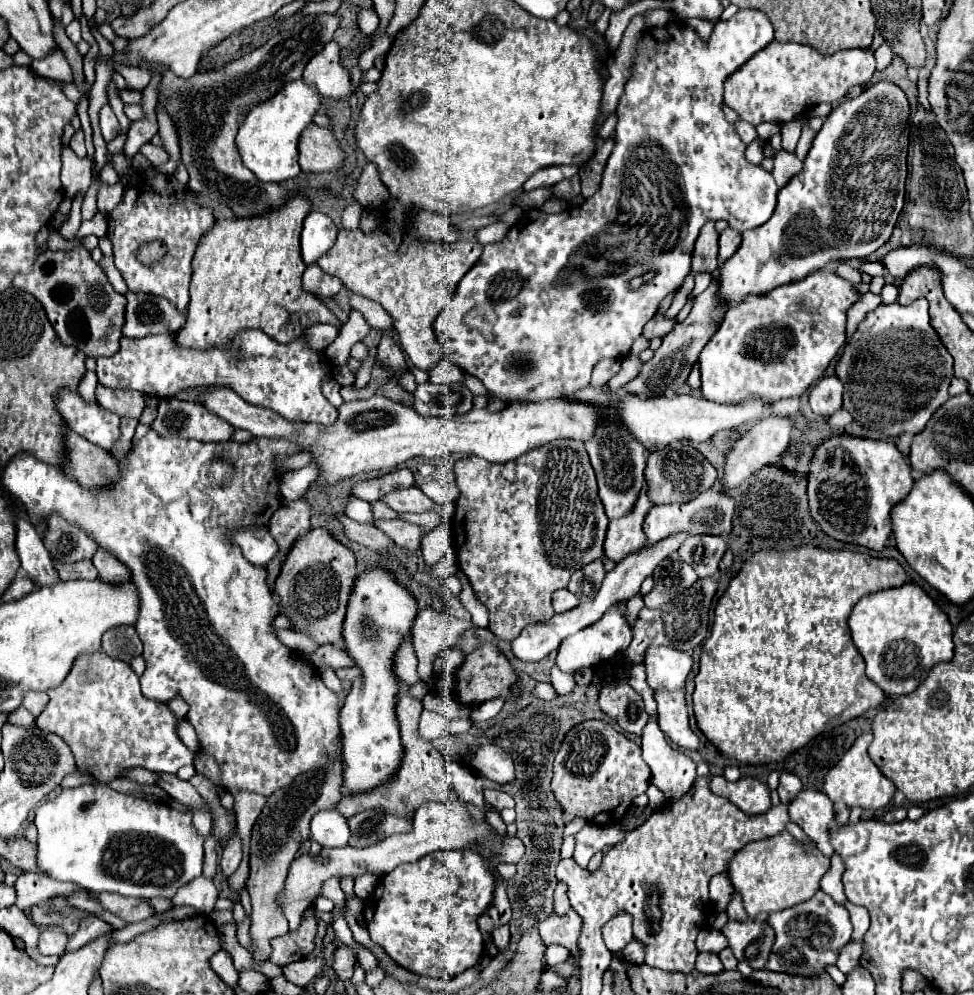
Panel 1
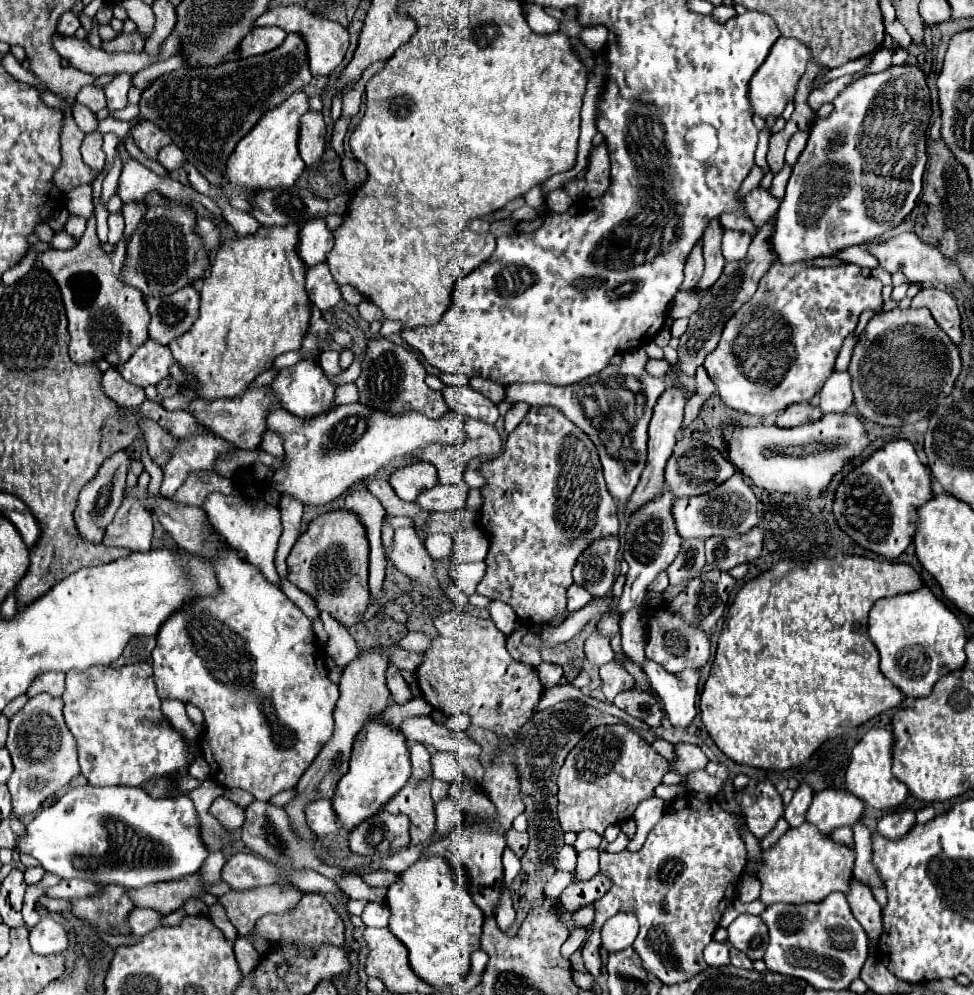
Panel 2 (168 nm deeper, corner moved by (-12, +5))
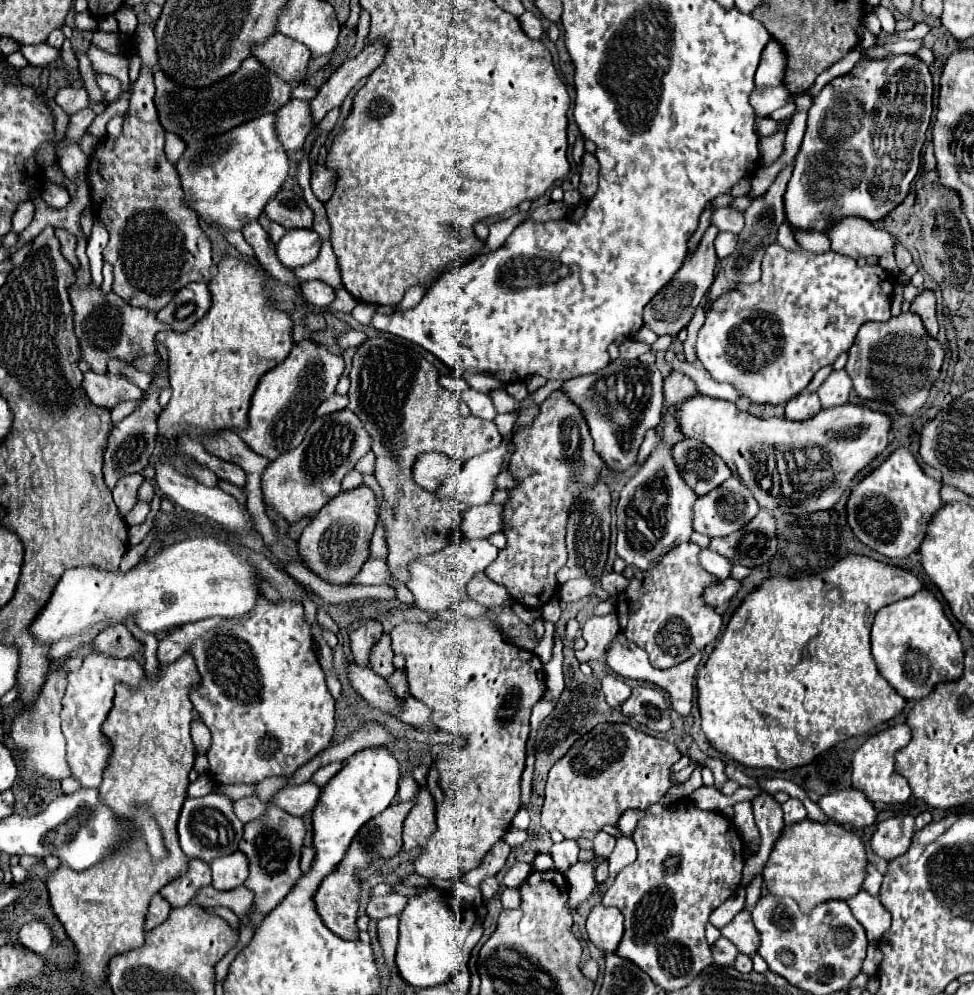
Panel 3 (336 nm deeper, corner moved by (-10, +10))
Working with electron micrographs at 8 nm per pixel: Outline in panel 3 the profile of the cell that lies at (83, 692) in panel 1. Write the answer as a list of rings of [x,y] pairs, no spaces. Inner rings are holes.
[[[92,652],[84,658],[82,668],[70,672],[66,680],[68,684],[66,684],[66,694],[62,698],[60,718],[62,718],[62,732],[68,744],[68,764],[72,768],[72,776],[80,780],[82,788],[98,788],[102,782],[102,774],[108,768],[112,756],[112,742],[102,732],[102,724],[112,708],[114,686],[126,684],[132,690],[140,688],[144,680],[144,668],[134,658],[118,660],[106,654]]]

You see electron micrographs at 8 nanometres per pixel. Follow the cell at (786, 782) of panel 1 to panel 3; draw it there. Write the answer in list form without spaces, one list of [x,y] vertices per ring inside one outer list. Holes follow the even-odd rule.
[[[798,798],[786,800],[782,804],[782,810],[784,810],[784,822],[786,822],[786,826],[796,824],[796,822],[800,822],[800,820],[806,818],[806,808],[804,808],[804,804]]]

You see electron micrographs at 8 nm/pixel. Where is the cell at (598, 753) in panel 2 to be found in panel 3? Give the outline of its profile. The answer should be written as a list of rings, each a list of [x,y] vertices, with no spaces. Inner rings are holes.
[[[598,724],[594,730],[584,734],[574,742],[574,746],[562,756],[548,772],[546,796],[542,806],[542,828],[548,832],[558,830],[564,838],[588,838],[594,840],[604,824],[616,824],[628,808],[646,810],[648,806],[660,802],[670,782],[670,766],[680,760],[680,752],[674,744],[664,738],[648,736],[640,730],[634,730],[630,724]]]

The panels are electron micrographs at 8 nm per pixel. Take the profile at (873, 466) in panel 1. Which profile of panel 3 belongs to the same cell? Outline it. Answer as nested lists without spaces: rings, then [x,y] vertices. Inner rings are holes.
[[[896,448],[878,468],[866,474],[846,502],[848,524],[856,538],[888,558],[904,558],[916,552],[926,534],[926,522],[942,506],[940,482],[928,478],[908,448]]]

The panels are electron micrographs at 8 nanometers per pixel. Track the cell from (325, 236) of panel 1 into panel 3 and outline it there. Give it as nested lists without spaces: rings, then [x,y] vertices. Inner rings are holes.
[[[288,230],[276,244],[278,260],[288,268],[310,264],[320,252],[322,240],[314,230]]]

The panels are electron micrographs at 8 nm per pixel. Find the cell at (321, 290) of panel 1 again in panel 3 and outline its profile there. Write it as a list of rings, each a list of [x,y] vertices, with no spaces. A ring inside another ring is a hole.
[[[322,280],[304,282],[302,294],[304,294],[304,300],[314,306],[330,306],[334,302],[334,288]]]

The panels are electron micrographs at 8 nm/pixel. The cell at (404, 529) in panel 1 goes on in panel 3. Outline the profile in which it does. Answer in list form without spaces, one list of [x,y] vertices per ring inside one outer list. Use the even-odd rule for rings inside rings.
[[[482,504],[470,506],[460,516],[462,534],[468,538],[488,538],[494,532],[500,532],[500,512],[502,506],[496,504]]]

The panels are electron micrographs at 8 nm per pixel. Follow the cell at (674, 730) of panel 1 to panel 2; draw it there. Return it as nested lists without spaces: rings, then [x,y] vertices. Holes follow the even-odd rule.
[[[646,659],[642,671],[648,677],[648,685],[660,695],[666,705],[668,721],[674,727],[688,727],[696,717],[696,697],[698,697],[698,671],[682,671],[678,675],[664,671],[658,663]]]

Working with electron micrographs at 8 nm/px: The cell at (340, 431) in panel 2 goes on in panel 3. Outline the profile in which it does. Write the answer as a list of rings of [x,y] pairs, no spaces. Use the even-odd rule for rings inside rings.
[[[344,408],[340,412],[316,418],[308,428],[306,442],[302,442],[296,450],[286,450],[264,470],[264,502],[270,504],[290,524],[304,516],[314,516],[328,500],[342,492],[342,478],[356,466],[356,462],[364,454],[370,452],[370,448],[372,438],[368,430],[364,430],[364,424],[360,424],[356,414],[352,414],[352,410]]]

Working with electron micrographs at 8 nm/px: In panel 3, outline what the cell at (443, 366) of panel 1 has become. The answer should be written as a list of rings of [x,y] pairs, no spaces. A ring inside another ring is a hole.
[[[506,388],[490,390],[488,396],[492,398],[492,402],[494,402],[494,406],[496,406],[496,410],[498,410],[500,414],[502,414],[502,412],[514,412],[514,410],[520,406],[520,402],[516,402],[516,400],[506,392]]]

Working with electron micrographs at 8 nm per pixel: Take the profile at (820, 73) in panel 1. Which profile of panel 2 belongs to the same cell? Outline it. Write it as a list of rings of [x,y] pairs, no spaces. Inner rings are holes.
[[[780,37],[774,43],[770,55],[766,57],[762,67],[754,73],[754,79],[750,81],[750,103],[758,117],[766,119],[768,115],[774,115],[774,117],[782,115],[786,103],[794,99],[796,83],[800,81],[808,61],[810,61],[810,51],[806,51],[806,47],[802,47],[802,43],[798,43],[796,39]]]

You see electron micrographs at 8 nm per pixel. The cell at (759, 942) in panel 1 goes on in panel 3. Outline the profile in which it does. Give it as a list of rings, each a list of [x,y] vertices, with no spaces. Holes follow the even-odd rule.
[[[748,910],[738,912],[724,928],[722,928],[722,936],[728,938],[740,952],[754,956],[758,952],[758,940],[760,934],[750,918]]]

